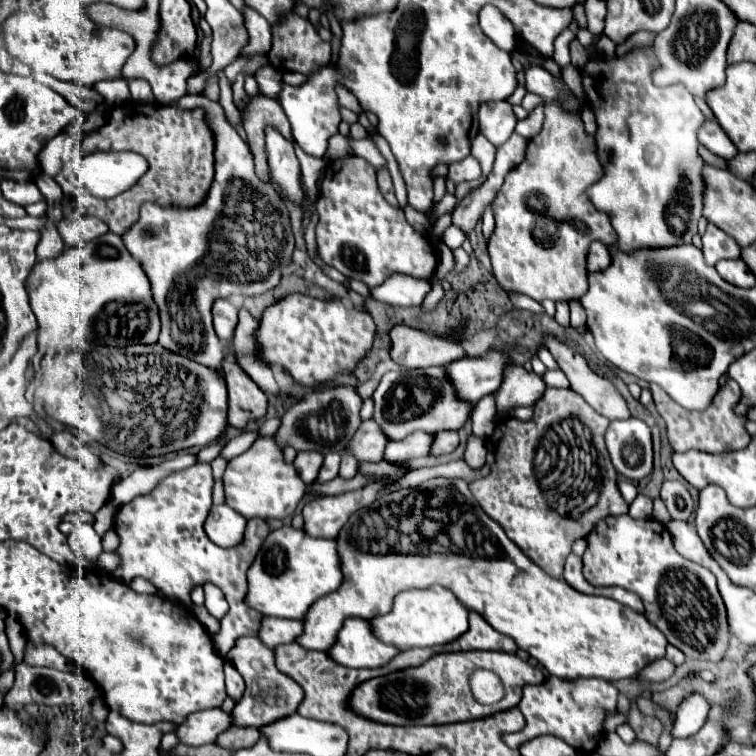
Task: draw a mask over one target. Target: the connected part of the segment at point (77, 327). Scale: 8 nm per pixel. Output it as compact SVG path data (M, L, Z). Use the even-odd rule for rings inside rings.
M114 233L68 249L54 261L36 263L26 281L26 289L38 319L38 347L42 351L70 351L80 337L122 347L158 341L160 315L150 281L142 265L124 247L122 237Z

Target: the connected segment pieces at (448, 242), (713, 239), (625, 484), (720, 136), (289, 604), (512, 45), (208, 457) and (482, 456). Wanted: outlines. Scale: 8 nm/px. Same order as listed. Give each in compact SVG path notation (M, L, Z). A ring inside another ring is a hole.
M450 225L444 233L442 233L442 243L448 247L448 249L458 249L462 243L466 241L466 237L462 237L462 233L458 233L458 229L454 229L454 225Z
M714 225L706 227L706 233L702 235L702 245L704 259L708 265L716 265L722 259L740 259L738 243Z
M618 481L618 489L620 489L620 493L622 493L626 503L632 503L636 499L636 495L638 495L636 485L632 485L630 481Z
M706 121L702 129L698 129L698 141L720 157L734 157L734 153L738 153L734 143L728 139L728 135L720 129L716 121Z
M284 525L266 537L254 565L248 569L246 605L270 617L304 619L314 601L336 591L340 585L342 571L336 539L312 537L304 529Z
M486 5L480 11L480 29L486 33L486 37L500 49L512 53L516 49L516 37L514 37L514 27L502 13L492 5Z
M222 435L222 437L218 437L218 441L216 441L216 443L212 443L212 445L204 447L204 449L198 453L198 461L200 461L200 463L210 463L212 459L216 459L216 457L220 455L222 447L224 447L224 435Z
M470 435L468 445L466 445L466 453L464 453L464 461L474 471L478 471L484 465L484 461L486 461L486 447L484 447L484 441L480 437Z

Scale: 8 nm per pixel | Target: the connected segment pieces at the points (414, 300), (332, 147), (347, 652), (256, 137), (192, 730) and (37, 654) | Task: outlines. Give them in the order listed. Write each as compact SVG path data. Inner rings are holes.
M392 275L382 287L370 289L370 297L384 301L388 305L408 307L408 305L420 305L430 289L432 289L432 277L414 279L414 277Z
M340 133L334 135L334 137L330 139L326 157L328 157L328 159L338 159L338 157L344 157L344 155L348 155L348 153L352 153L352 151L350 151L350 143L348 143L348 137L342 137Z
M350 617L344 621L342 631L338 633L336 645L328 651L334 661L340 665L360 669L360 667L382 667L400 653L398 647L382 643L374 633L368 619Z
M260 95L260 97L254 97L250 101L248 111L244 113L244 127L248 133L248 141L252 147L251 151L258 175L262 175L264 181L268 181L266 153L264 153L264 127L266 125L274 125L286 139L292 139L290 123L288 123L282 107L276 101Z
M206 709L202 713L192 713L186 723L182 723L176 733L182 743L186 745L206 745L214 743L220 733L234 725L232 713L216 709Z
M26 645L26 655L24 655L24 663L30 663L30 665L38 665L38 667L52 667L52 669L58 669L58 671L68 671L68 673L74 673L76 667L72 667L72 663L62 657L56 649L50 649L48 645L40 645L40 647L34 647L34 645Z

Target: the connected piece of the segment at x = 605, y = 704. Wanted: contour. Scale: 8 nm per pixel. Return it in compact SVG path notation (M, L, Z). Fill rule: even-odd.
M546 677L540 685L528 685L524 689L520 711L526 717L526 727L518 733L504 737L506 745L518 749L522 743L532 741L540 735L554 735L580 753L596 751L604 733L604 721L610 713L616 713L618 689L608 681L558 681L558 677Z

